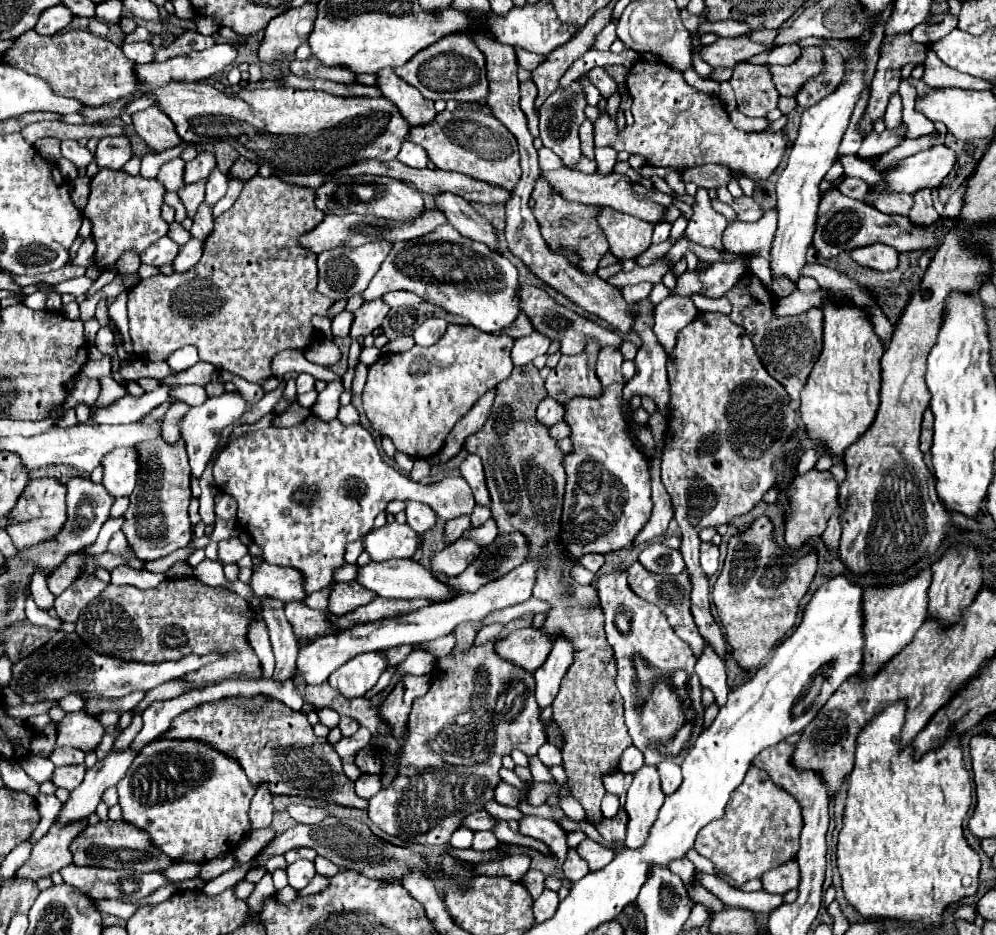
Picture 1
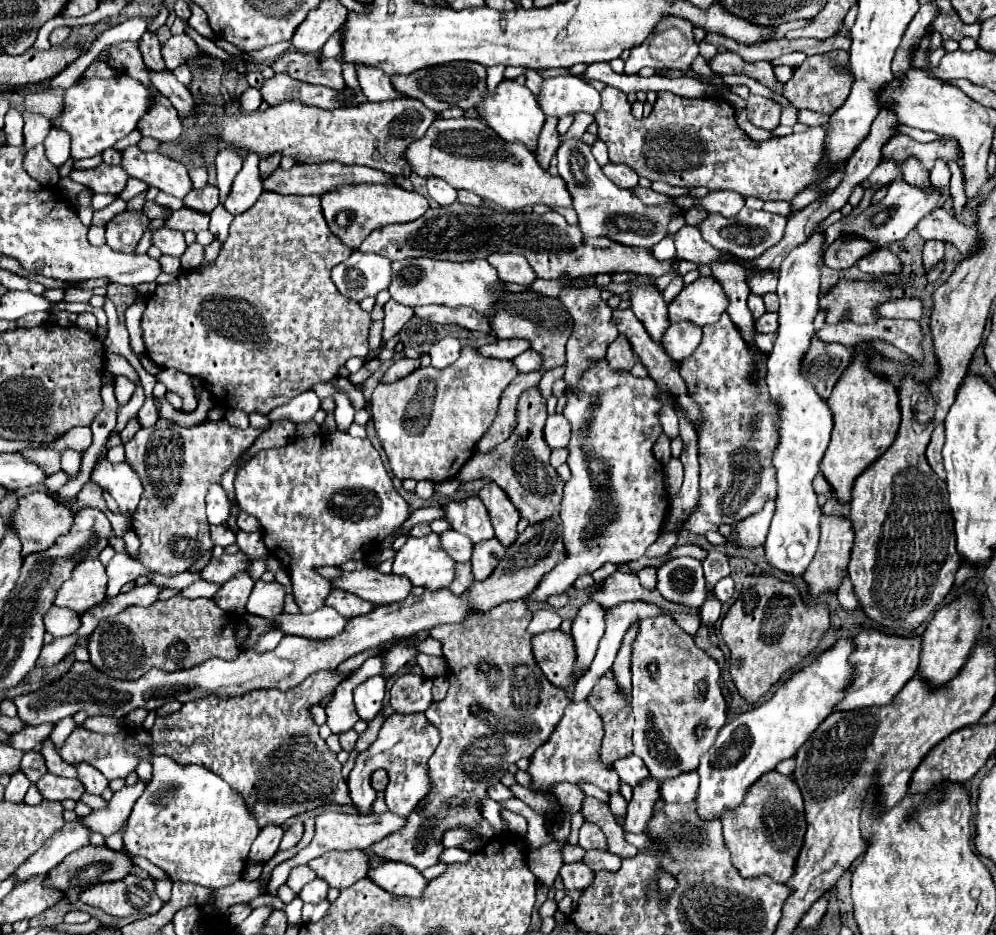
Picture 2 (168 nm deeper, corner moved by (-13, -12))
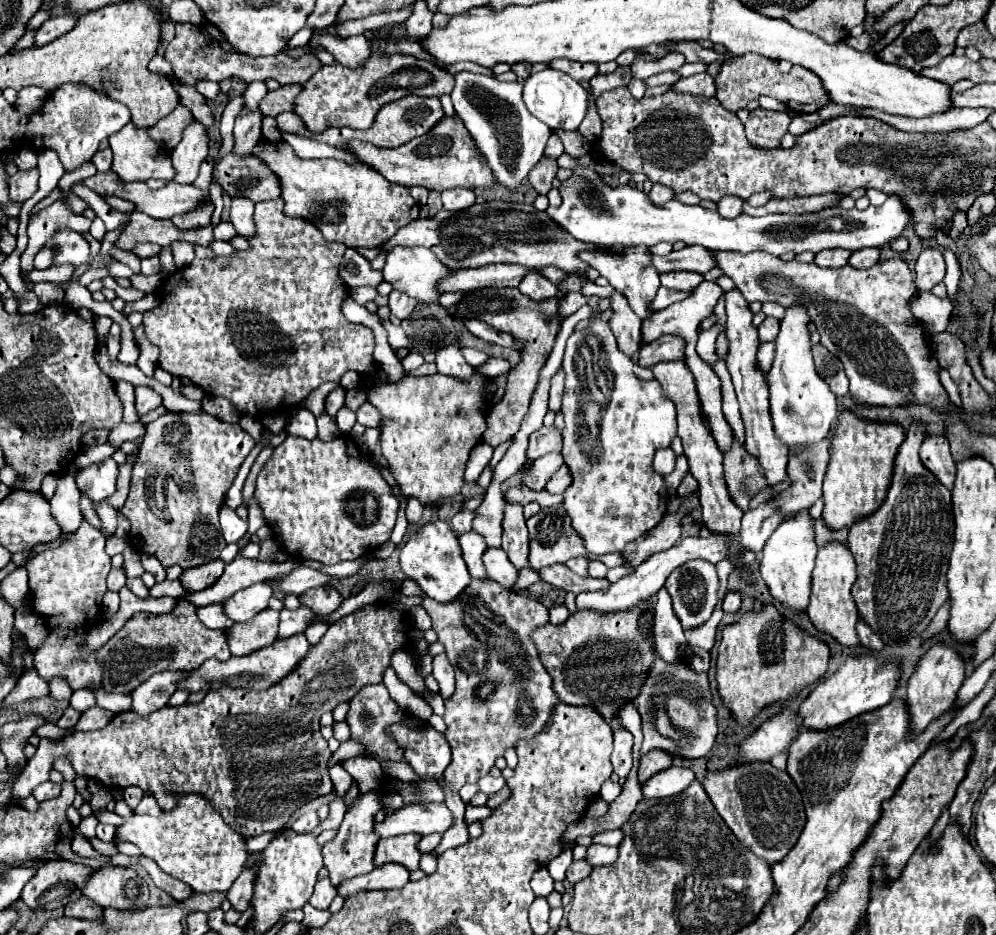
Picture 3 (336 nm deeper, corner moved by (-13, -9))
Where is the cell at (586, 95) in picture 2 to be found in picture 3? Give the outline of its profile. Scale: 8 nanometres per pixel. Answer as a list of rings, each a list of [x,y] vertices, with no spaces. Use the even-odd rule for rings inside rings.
[[[544,69],[540,73],[534,73],[526,79],[524,89],[522,89],[524,103],[530,113],[540,117],[542,123],[546,123],[550,129],[566,129],[566,131],[576,131],[578,125],[582,123],[588,107],[588,95],[580,87],[578,81],[568,77],[562,71],[554,69]]]

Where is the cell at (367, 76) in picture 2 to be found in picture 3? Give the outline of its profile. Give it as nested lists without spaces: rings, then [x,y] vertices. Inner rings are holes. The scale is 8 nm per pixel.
[[[316,33],[310,39],[310,45],[326,49],[338,63],[348,67],[362,65],[368,59],[368,39],[364,35],[342,39],[330,33]]]

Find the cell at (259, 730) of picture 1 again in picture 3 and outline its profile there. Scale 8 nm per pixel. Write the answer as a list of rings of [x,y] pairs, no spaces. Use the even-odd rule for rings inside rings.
[[[382,603],[366,605],[330,625],[322,641],[310,647],[296,669],[264,691],[222,687],[220,691],[208,691],[200,703],[184,703],[180,707],[166,705],[146,717],[126,711],[118,713],[104,729],[98,731],[74,733],[58,743],[52,739],[40,739],[40,747],[34,757],[14,781],[8,803],[22,803],[38,783],[50,781],[52,761],[68,755],[78,775],[98,779],[108,789],[126,789],[136,785],[142,791],[150,791],[158,807],[164,811],[172,811],[178,805],[174,795],[198,793],[210,801],[222,819],[232,825],[236,833],[242,833],[244,839],[268,831],[280,831],[298,807],[316,797],[334,793],[326,765],[330,751],[318,725],[322,713],[334,711],[338,703],[348,703],[364,685],[382,683],[384,671],[390,667],[392,653],[412,645],[410,631],[412,623],[406,613]]]

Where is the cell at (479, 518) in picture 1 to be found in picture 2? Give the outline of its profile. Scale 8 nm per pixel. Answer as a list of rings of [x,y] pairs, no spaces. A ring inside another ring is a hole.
[[[496,538],[474,544],[474,552],[472,552],[472,560],[470,560],[474,578],[476,580],[488,578],[492,568],[496,566],[496,560],[500,560],[500,556],[504,556],[504,546]]]

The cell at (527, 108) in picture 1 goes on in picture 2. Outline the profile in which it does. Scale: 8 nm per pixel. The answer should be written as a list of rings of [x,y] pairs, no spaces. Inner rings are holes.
[[[528,70],[526,72],[526,78],[528,78],[528,82],[526,82],[526,86],[528,86],[528,90],[532,92],[532,94],[540,94],[540,90],[542,90],[542,78],[538,76],[538,72],[536,70]]]

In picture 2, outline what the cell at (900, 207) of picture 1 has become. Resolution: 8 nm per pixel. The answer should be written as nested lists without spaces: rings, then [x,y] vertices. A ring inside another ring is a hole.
[[[936,208],[928,216],[924,216],[916,224],[916,232],[924,240],[938,238],[938,240],[944,240],[944,242],[952,242],[960,250],[962,256],[966,256],[968,252],[976,250],[976,246],[978,246],[976,228],[960,224],[954,216],[950,216],[942,208]]]

